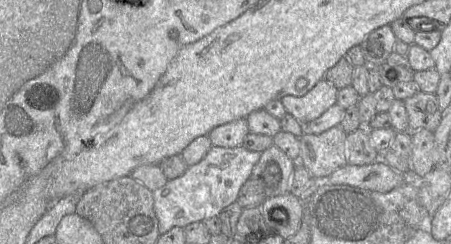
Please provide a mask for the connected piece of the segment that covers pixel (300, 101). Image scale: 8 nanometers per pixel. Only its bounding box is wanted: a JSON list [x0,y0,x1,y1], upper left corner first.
[280,78,338,124]

